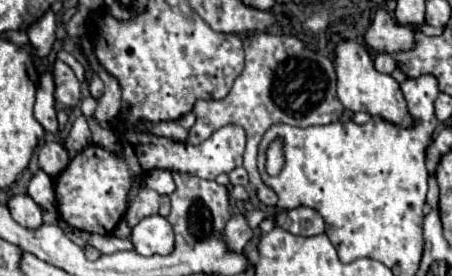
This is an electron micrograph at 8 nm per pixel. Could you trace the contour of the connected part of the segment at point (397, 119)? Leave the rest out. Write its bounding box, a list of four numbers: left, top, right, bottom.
[336,39,416,127]

